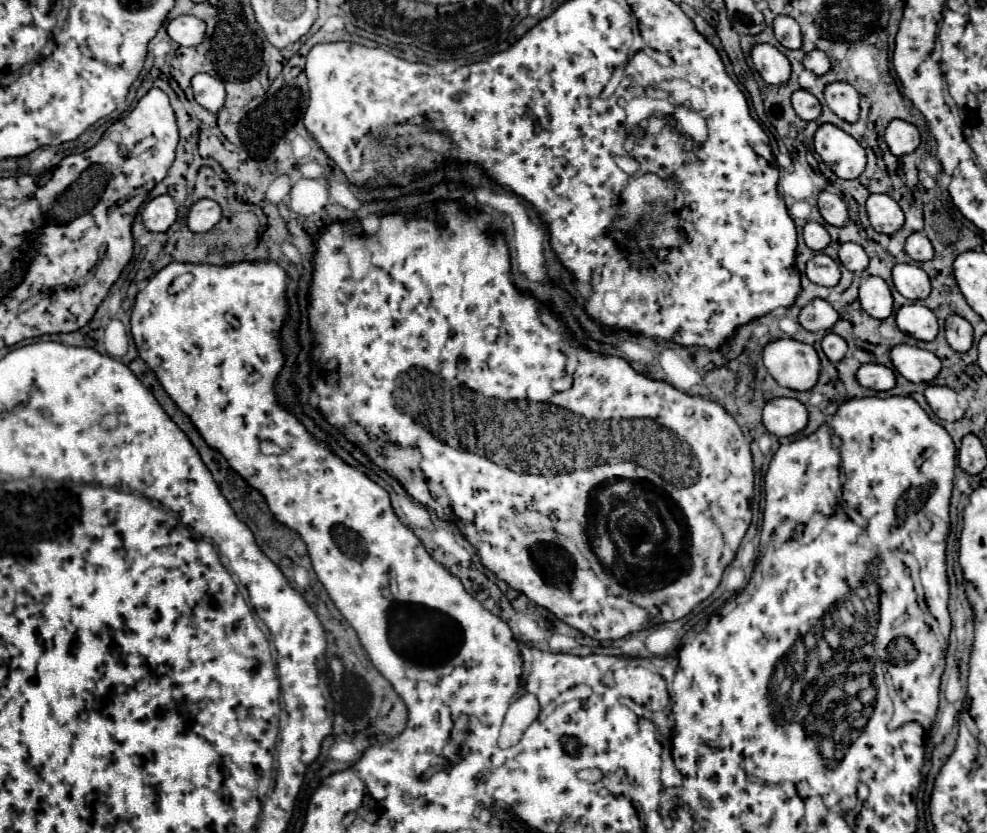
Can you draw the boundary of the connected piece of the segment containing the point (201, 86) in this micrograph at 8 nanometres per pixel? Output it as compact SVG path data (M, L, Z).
M196 74L196 78L192 78L192 90L196 102L202 104L208 112L218 112L224 106L226 90L222 80L210 74Z

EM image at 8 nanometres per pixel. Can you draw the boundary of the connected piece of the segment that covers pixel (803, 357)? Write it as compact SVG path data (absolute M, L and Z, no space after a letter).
M780 338L764 348L764 366L772 378L790 390L812 390L820 376L816 350L792 338Z

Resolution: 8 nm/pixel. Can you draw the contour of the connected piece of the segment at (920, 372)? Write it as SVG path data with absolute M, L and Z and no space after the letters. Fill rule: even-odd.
M908 344L894 346L890 358L894 368L910 382L932 382L942 368L942 362L936 358L936 354Z

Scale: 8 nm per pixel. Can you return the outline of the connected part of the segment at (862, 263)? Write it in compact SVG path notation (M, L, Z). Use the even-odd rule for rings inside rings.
M846 242L840 248L840 262L850 270L850 272L862 272L868 266L868 256L864 252L864 248L860 244L854 242Z

